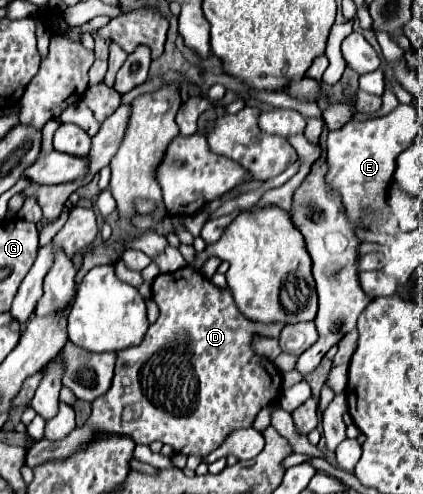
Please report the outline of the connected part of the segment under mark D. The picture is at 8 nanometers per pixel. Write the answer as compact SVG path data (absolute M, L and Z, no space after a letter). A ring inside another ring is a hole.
M189 266L173 274L159 274L153 282L153 300L157 302L161 312L157 322L149 326L141 346L117 352L113 384L103 396L93 402L93 412L85 426L73 430L59 442L35 442L35 446L31 446L27 452L29 468L47 460L67 458L67 454L71 454L77 444L91 440L95 432L127 434L135 440L135 444L151 444L159 440L163 444L171 444L175 452L205 458L219 448L219 444L231 430L253 426L257 412L279 398L281 372L275 370L275 364L271 360L251 350L251 336L263 334L279 338L285 326L283 322L249 322L249 318L245 318L241 310L237 310L237 304L233 302L229 290L219 290L211 280Z

